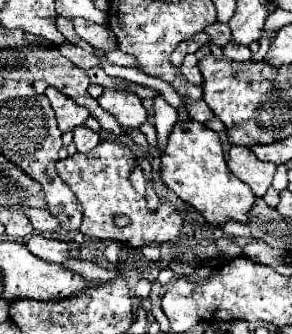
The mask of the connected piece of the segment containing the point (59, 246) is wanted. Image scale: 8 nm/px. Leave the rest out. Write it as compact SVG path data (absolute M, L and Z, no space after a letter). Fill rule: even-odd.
M32 234L30 236L28 250L38 258L42 258L46 262L56 262L56 264L64 264L64 262L68 262L72 258L66 242L44 238L42 234Z

